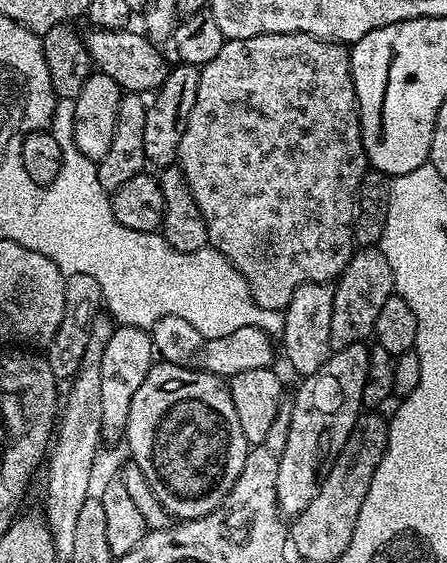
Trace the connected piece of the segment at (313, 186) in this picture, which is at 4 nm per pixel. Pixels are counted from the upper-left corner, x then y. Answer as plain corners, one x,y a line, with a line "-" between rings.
266,33
265,35
253,35
249,39
224,40
221,51
217,51
217,56
213,59
209,59
209,63
202,65
199,70
197,103
193,103
193,111
189,111
189,123
185,123
185,135
181,135
181,147
179,148
177,164
179,170
185,175
185,179
189,183
189,191
193,191
193,199
205,219
207,239
210,248
216,249
221,255
225,255
225,259
229,259
229,263
233,263
233,267
237,267
237,271
247,280
247,286
251,289
253,299
259,306
263,309
278,309
282,311
287,308
289,299
293,299
293,291
297,291
297,287
301,287
305,283
313,283
314,281
334,282
339,274
343,272
343,268
349,263
352,253
354,253
357,248
355,243
355,198
359,195
359,184
363,182
363,176
369,171
367,152
363,146
363,140
361,139
359,104
357,103
357,95
355,94
355,87
353,85
351,54
348,46
338,41
314,37
308,33

